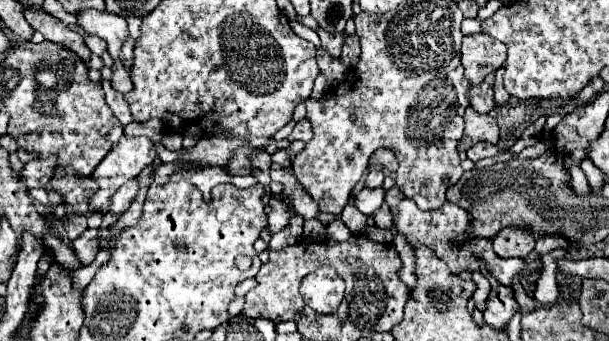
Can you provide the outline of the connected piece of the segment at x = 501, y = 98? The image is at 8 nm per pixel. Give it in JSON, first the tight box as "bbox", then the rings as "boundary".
{"bbox":[494,68,510,106],"boundary":[[[498,68],[496,70],[496,82],[494,82],[494,102],[496,102],[496,106],[504,106],[510,100],[510,94],[506,94],[504,84],[502,84],[502,74],[504,74],[504,68]]]}

